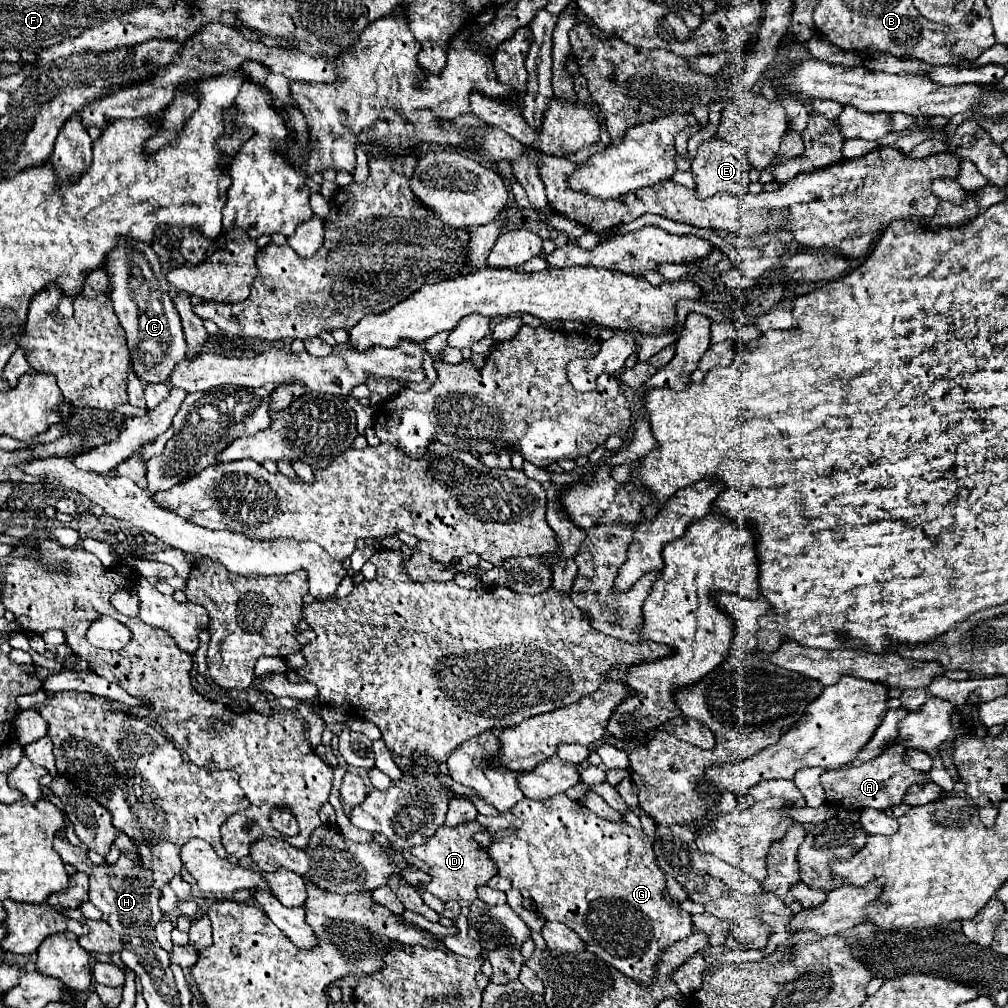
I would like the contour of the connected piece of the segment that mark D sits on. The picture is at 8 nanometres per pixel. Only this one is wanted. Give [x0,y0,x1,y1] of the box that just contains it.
[411,822,497,902]

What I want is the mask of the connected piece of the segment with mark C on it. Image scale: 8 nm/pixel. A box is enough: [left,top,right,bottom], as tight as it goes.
[103,242,187,384]

